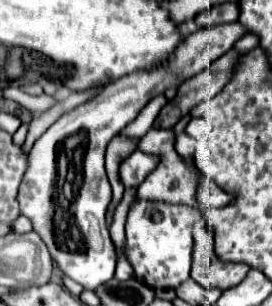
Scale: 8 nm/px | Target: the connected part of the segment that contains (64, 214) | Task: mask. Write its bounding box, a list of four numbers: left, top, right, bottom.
[19,22,247,290]

